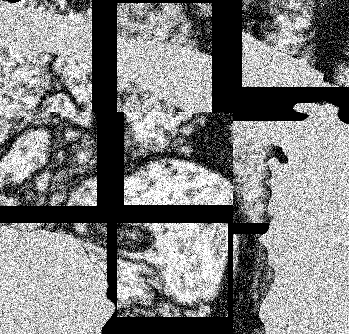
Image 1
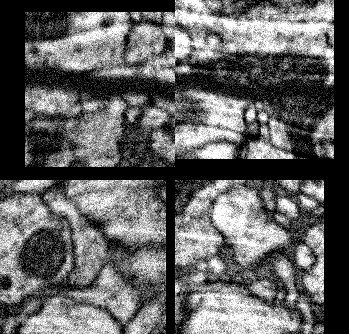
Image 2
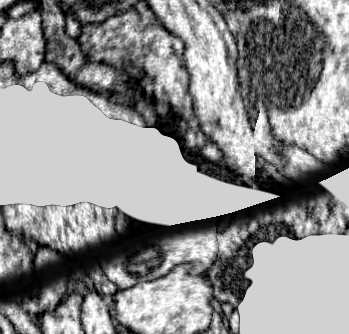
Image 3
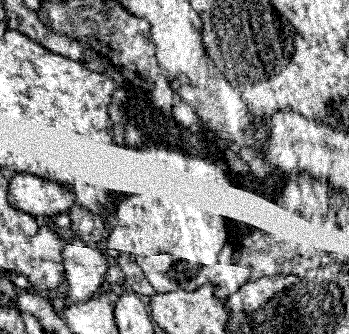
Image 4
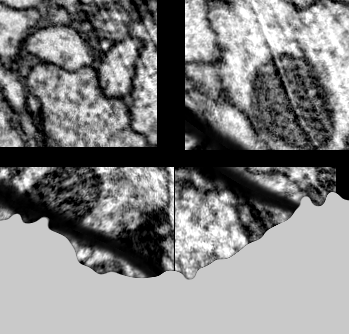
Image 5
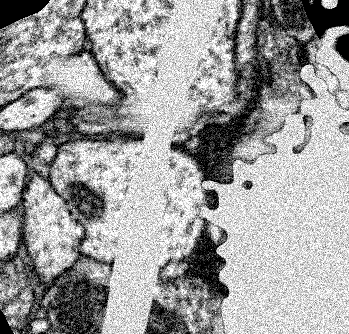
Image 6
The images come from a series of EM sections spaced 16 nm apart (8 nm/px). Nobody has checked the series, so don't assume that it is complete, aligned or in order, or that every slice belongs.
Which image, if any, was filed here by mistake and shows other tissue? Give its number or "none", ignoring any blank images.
2

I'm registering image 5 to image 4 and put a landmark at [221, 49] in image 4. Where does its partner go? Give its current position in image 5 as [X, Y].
[277, 134]

